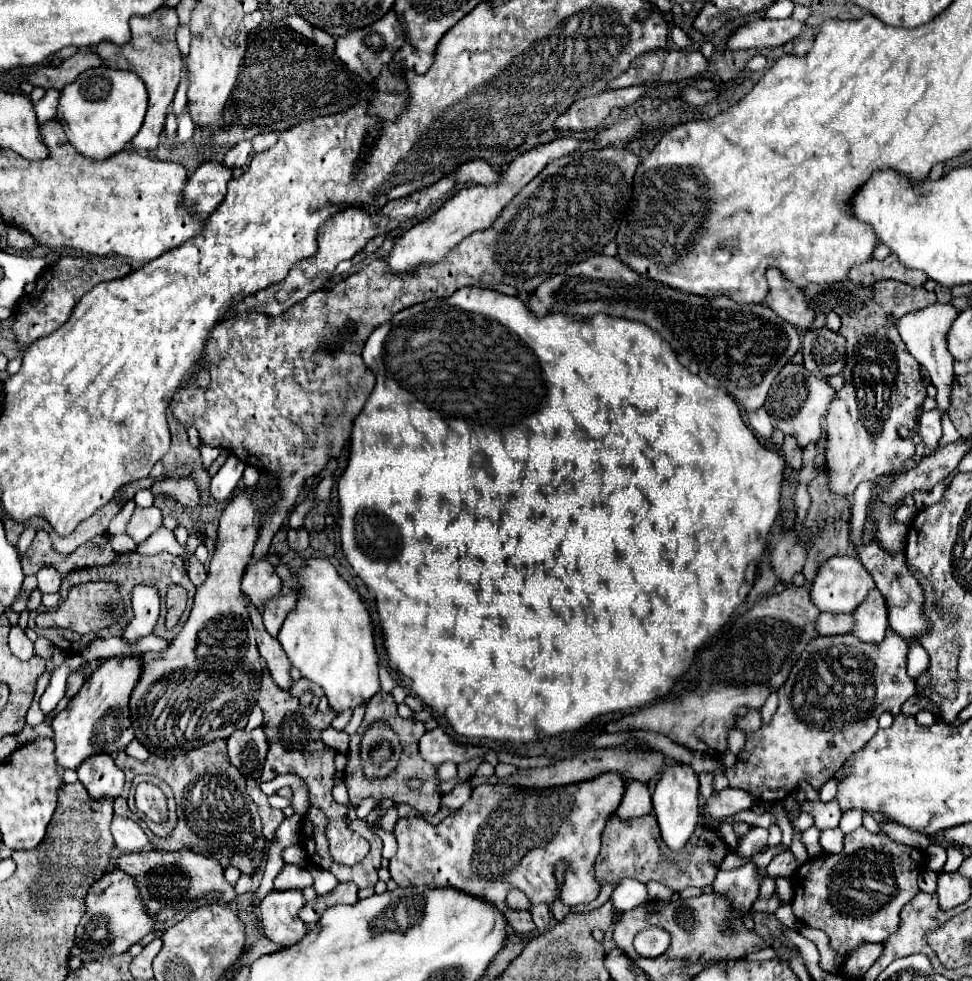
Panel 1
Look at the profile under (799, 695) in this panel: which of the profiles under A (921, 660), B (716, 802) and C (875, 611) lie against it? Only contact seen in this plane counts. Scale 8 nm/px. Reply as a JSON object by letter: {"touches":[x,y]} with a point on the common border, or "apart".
{"A":{"touches":[906,663]},"B":{"touches":[743,790]},"C":{"touches":[870,643]}}

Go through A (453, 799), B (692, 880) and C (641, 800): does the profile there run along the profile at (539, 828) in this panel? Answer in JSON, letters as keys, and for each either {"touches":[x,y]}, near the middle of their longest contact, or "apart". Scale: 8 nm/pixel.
{"A":{"touches":[467,800]},"B":{"touches":[594,869]},"C":{"touches":[622,798]}}

